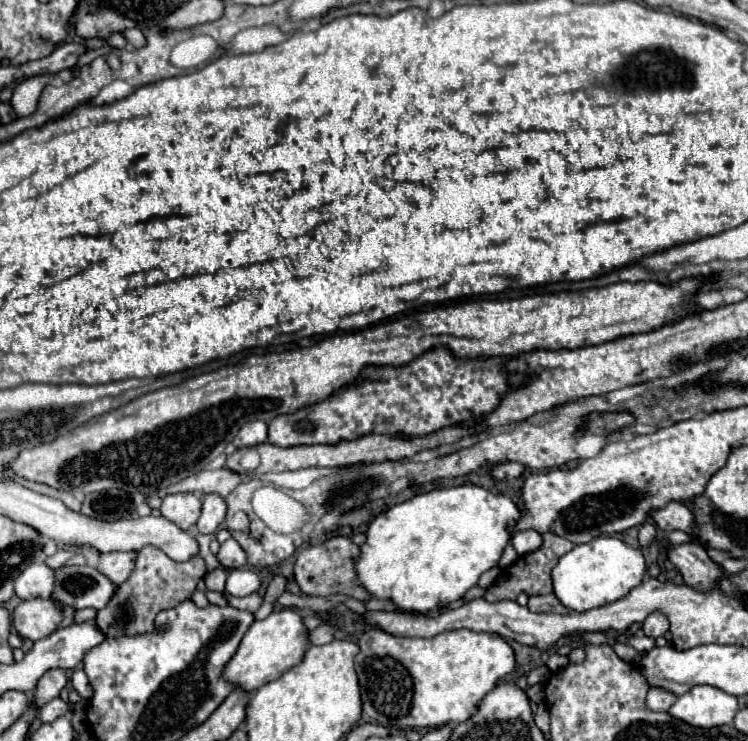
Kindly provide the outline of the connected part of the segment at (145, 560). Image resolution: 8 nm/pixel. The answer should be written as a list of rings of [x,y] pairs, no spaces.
[[[155,546],[141,548],[137,552],[135,568],[129,574],[129,578],[117,586],[107,606],[97,610],[95,626],[103,632],[105,638],[141,636],[141,634],[153,632],[155,616],[161,610],[169,610],[185,600],[191,600],[193,592],[197,590],[197,582],[203,580],[205,574],[207,574],[207,566],[199,554],[187,562],[175,562],[169,556],[165,556],[161,550],[157,550]]]

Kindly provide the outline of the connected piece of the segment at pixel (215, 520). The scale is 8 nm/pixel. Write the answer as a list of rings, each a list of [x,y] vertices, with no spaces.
[[[207,494],[203,498],[203,508],[201,508],[201,516],[197,520],[197,530],[201,534],[211,534],[219,528],[219,524],[225,520],[227,516],[227,502],[223,496],[219,494]]]

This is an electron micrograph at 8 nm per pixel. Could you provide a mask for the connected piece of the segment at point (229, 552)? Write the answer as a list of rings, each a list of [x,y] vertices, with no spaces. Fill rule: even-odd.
[[[229,538],[227,542],[221,544],[217,560],[225,568],[243,568],[243,566],[247,566],[247,554],[233,538]]]

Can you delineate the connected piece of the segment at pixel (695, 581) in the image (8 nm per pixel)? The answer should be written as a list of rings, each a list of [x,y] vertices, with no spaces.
[[[663,540],[667,548],[669,560],[677,566],[683,576],[683,582],[697,592],[711,592],[719,586],[719,582],[727,576],[727,572],[713,560],[709,560],[707,550],[701,544],[687,542],[677,548],[671,548],[667,540]]]

